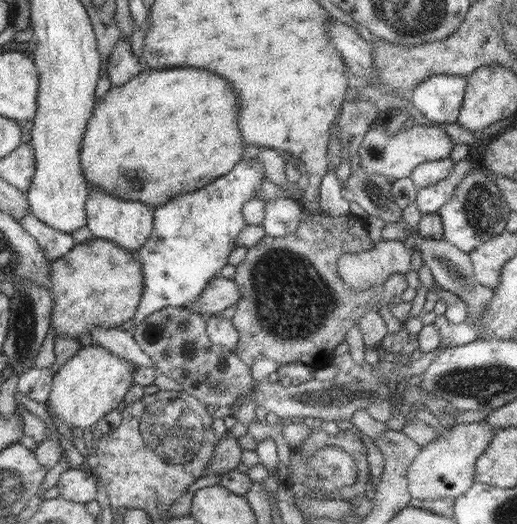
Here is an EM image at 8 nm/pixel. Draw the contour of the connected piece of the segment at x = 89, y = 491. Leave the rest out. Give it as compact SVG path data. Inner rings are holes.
M87 467L68 468L59 477L57 484L59 496L74 503L88 503L98 495L98 483Z

